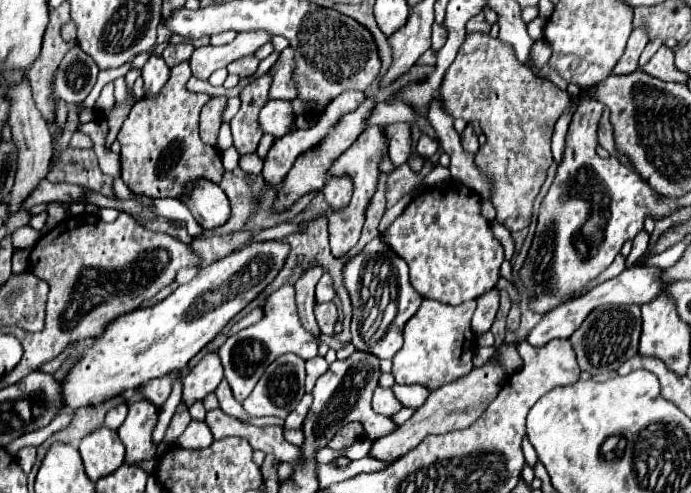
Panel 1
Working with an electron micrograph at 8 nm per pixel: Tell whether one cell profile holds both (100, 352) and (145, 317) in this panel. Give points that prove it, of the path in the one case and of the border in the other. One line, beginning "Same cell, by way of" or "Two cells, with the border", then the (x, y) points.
Same cell, by way of (103, 359), (116, 341)

